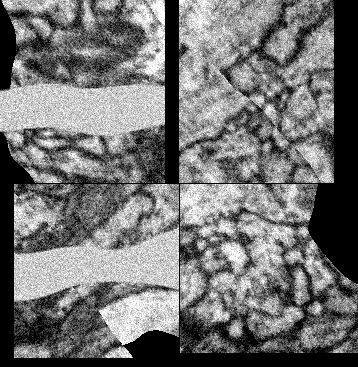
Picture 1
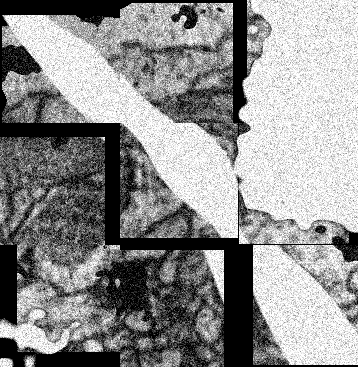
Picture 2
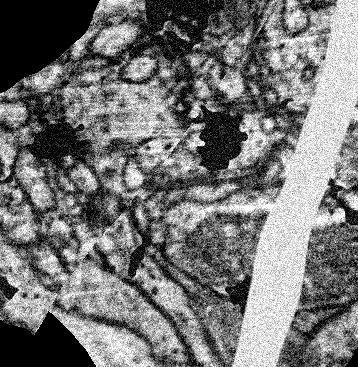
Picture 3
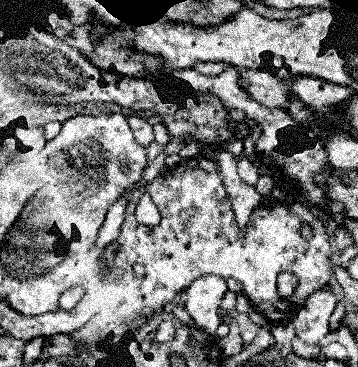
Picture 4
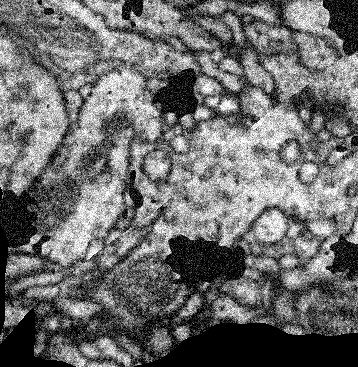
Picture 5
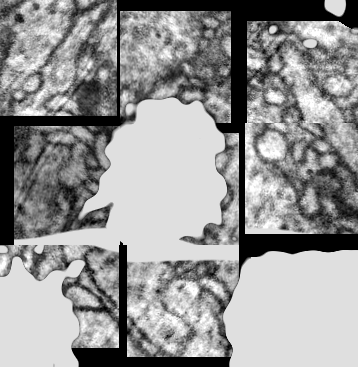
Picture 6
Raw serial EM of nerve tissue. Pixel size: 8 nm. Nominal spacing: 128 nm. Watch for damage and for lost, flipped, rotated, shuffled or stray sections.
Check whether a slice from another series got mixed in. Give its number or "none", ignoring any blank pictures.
none

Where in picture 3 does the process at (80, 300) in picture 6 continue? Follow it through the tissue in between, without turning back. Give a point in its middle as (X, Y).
(307, 319)

